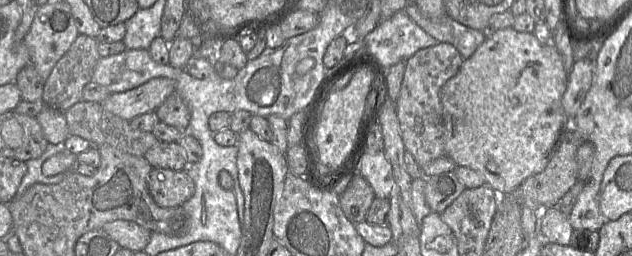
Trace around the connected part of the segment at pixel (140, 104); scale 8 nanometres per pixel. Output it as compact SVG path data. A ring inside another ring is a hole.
M158 77L137 88L111 93L101 104L107 111L131 121L139 115L154 112L173 92L175 82L169 78Z

